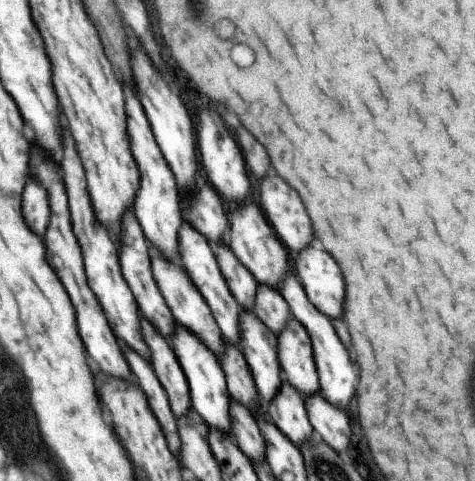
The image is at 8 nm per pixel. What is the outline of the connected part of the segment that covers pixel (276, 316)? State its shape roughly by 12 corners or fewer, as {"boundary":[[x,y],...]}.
{"boundary":[[257,284],[252,312],[274,334],[291,317],[278,290]]}

